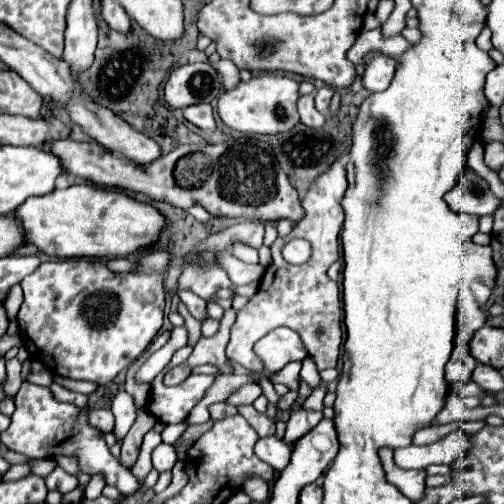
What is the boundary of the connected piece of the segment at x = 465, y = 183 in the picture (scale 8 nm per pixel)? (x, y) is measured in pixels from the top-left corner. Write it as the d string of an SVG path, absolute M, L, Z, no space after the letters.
M464 168L456 188L444 194L444 200L454 212L486 216L494 214L500 206L500 200L492 194L486 180L482 180L472 168Z

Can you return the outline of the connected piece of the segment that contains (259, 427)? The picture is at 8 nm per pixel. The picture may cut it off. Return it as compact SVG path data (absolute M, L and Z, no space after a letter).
M253 405L238 406L238 413L248 420L248 424L258 432L258 436L264 438L264 436L274 434L274 430L276 430L274 420L270 420L266 414L260 414Z

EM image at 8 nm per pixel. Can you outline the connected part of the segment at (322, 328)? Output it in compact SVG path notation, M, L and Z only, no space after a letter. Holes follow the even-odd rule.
M338 158L330 170L310 186L306 198L302 200L306 216L292 228L286 238L276 238L276 242L270 246L274 262L266 268L254 298L250 298L248 304L236 314L236 322L230 330L230 344L226 348L226 356L246 370L264 372L260 358L254 354L254 344L276 326L286 326L300 334L308 358L316 364L318 370L336 368L342 344L342 310L338 300L338 284L326 276L326 270L338 260L338 232L344 222L340 200L344 198L346 186L346 158ZM292 238L304 238L312 246L310 260L300 266L288 266L280 254L282 246Z

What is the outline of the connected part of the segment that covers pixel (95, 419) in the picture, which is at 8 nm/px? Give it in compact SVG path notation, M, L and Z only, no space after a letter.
M92 408L88 413L89 424L101 431L112 432L114 416L109 408Z

